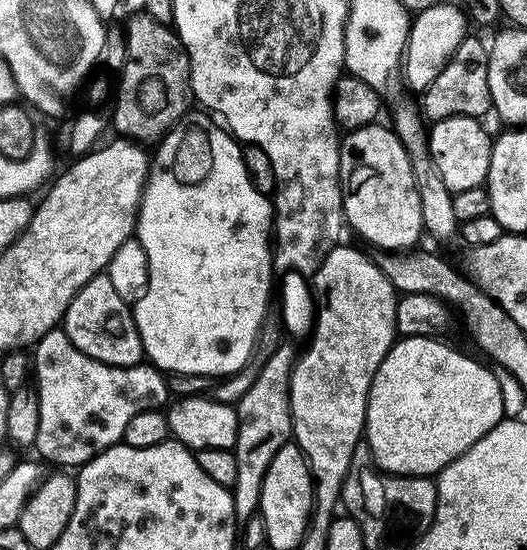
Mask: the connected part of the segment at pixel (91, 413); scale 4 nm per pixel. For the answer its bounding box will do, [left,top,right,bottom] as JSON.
[30,328,170,468]

